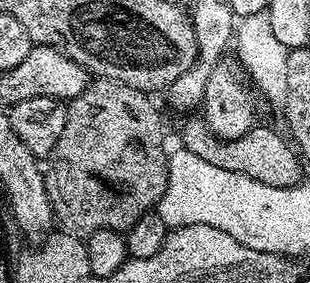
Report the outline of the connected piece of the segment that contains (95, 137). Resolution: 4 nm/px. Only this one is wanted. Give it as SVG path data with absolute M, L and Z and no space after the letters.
M99 77L88 82L86 89L67 103L65 129L61 129L61 137L57 137L57 145L45 163L51 208L66 234L86 237L94 231L126 233L165 193L169 155L166 150L163 152L163 123L151 99L148 92Z

